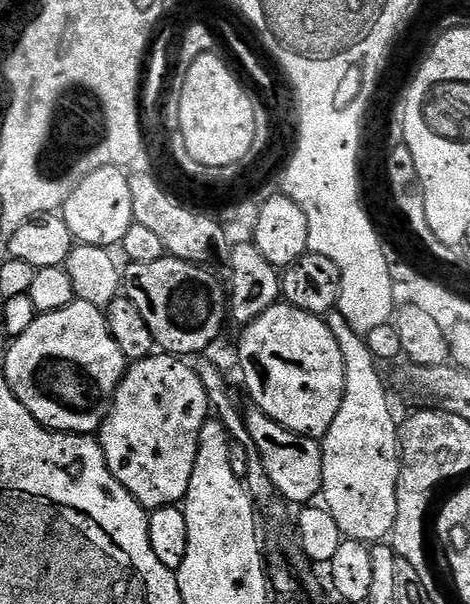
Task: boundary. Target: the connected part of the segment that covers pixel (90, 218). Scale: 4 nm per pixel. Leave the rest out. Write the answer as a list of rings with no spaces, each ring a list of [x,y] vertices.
[[[103,167],[87,175],[87,179],[83,179],[75,191],[71,191],[63,206],[63,216],[67,227],[71,227],[74,242],[108,250],[120,246],[123,235],[127,235],[135,223],[129,178],[130,174],[124,168]]]

